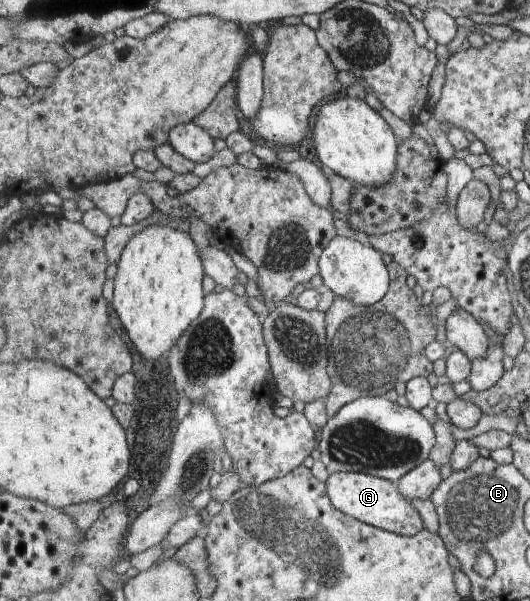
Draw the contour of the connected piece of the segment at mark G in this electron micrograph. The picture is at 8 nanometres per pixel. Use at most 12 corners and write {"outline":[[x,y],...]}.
{"outline":[[343,471],[325,483],[333,506],[408,537],[425,529],[398,482]]}

